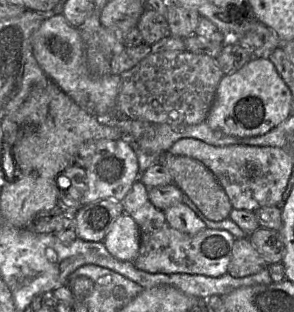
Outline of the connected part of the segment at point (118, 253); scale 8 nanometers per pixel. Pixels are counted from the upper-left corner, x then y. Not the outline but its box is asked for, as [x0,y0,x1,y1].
[103,213,140,262]

